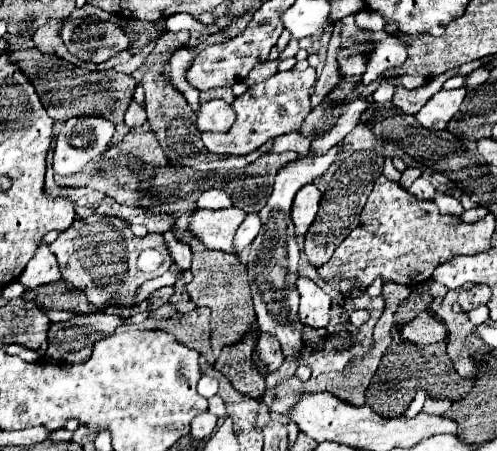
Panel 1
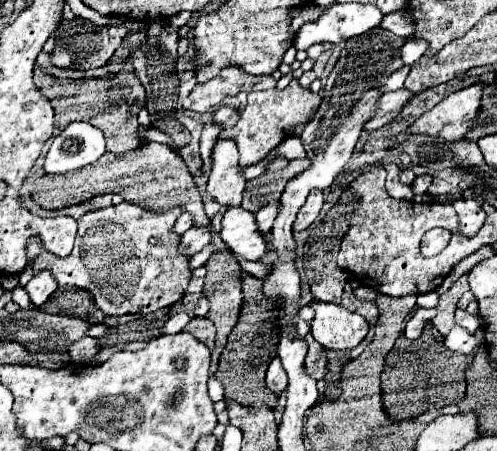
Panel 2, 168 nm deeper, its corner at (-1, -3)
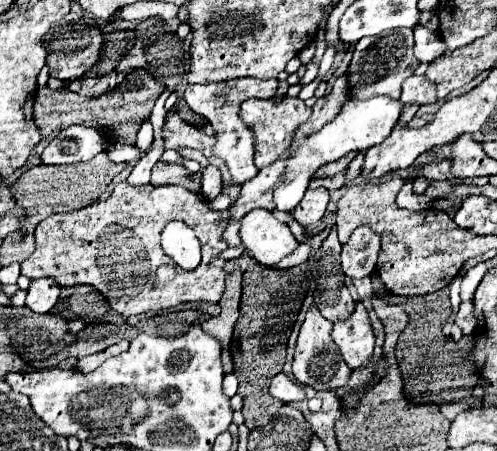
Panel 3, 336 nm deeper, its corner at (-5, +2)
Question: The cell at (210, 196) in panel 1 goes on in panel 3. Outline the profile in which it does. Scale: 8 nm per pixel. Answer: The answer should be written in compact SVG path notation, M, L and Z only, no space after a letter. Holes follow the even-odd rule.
M237 78L237 80L227 80L227 82L219 82L219 84L197 84L197 86L187 86L183 100L187 102L187 106L203 116L213 130L217 132L217 144L213 146L213 156L223 158L229 166L229 172L233 176L235 184L243 184L247 180L251 180L259 170L253 164L253 154L255 154L255 134L253 130L239 118L239 110L241 104L249 98L259 98L259 100L269 100L275 96L277 92L277 78L271 80L259 80L259 78Z

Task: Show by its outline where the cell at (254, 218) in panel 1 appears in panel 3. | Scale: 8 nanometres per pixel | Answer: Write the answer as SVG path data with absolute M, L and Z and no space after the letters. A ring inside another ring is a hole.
M373 96L369 100L349 100L341 106L341 110L337 112L337 116L327 122L321 130L313 132L307 142L303 146L299 146L285 164L285 170L279 178L279 184L275 188L275 210L281 212L291 212L303 198L309 182L313 180L313 174L329 162L335 162L343 156L347 156L349 152L363 152L369 150L373 146L379 146L385 142L385 138L391 134L395 122L399 120L403 112L403 102L397 98L389 98L389 96Z

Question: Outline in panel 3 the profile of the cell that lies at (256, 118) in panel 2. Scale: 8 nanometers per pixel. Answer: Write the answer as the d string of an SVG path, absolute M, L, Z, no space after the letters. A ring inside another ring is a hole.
M289 96L271 98L271 100L247 100L247 102L243 102L241 118L255 132L255 146L257 146L255 166L265 168L265 166L273 164L275 160L279 160L285 154L285 150L291 146L295 130L311 118L311 108L307 108L303 100L289 98ZM275 100L279 100L279 102L275 102Z

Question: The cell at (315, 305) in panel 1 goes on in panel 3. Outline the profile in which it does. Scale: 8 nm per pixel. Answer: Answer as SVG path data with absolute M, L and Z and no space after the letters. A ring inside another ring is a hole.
M357 302L355 312L349 316L349 320L333 324L333 340L339 346L345 362L349 368L357 370L367 366L367 362L373 356L375 336L373 328L367 316L367 310L361 302Z

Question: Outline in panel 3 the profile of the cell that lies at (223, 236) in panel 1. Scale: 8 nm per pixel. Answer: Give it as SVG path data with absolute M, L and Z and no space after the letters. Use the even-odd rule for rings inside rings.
M257 208L241 220L241 240L247 252L263 266L275 266L281 258L291 254L299 242L289 226L279 222L273 212Z

